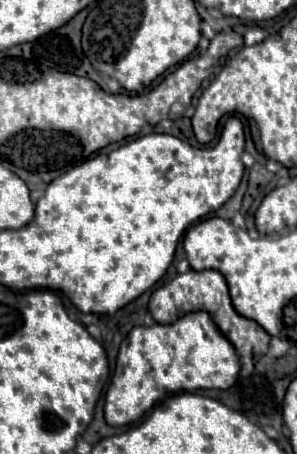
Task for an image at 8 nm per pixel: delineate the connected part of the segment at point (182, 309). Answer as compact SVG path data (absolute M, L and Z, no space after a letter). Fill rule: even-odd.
M190 269L190 271L174 277L168 285L164 285L152 293L150 303L148 303L148 311L154 317L154 321L162 323L162 325L174 323L180 317L184 317L186 313L208 311L212 315L214 323L220 327L220 331L232 341L232 345L240 357L246 355L246 341L250 343L254 355L264 355L268 351L268 345L270 345L270 335L256 321L246 319L246 317L236 313L236 309L230 303L226 279L214 269L206 269L206 271L192 271Z

